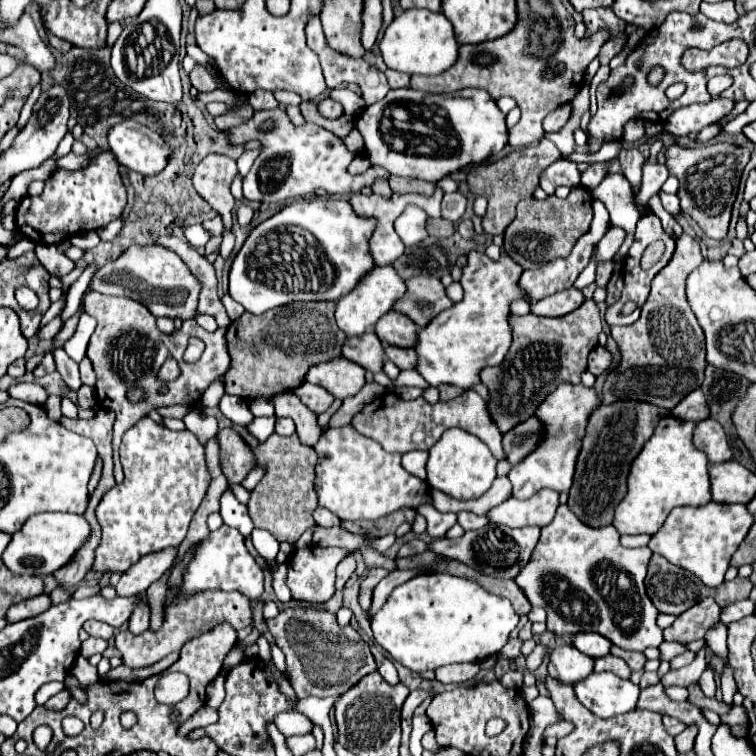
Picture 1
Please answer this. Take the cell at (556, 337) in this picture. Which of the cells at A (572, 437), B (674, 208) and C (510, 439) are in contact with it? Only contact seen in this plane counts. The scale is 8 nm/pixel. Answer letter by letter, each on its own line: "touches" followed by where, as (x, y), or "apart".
A: touches (552, 391)
B: apart
C: touches (518, 423)

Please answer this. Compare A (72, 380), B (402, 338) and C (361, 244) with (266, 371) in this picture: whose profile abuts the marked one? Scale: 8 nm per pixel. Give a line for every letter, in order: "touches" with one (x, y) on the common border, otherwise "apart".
A: apart
B: apart
C: touches (289, 303)

